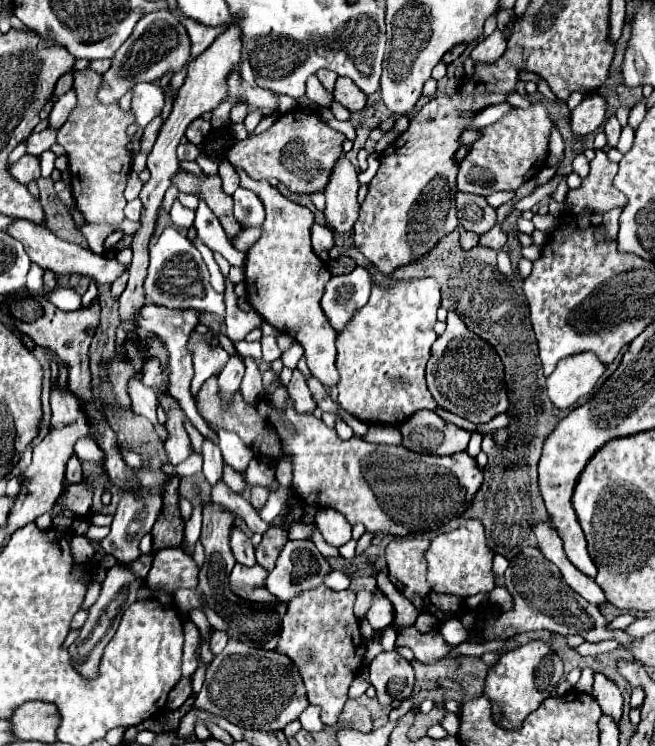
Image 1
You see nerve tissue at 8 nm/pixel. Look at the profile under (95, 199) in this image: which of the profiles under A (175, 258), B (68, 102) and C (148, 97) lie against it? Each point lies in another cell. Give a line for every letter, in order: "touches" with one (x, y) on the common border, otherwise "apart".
A: apart
B: touches (71, 110)
C: touches (134, 114)

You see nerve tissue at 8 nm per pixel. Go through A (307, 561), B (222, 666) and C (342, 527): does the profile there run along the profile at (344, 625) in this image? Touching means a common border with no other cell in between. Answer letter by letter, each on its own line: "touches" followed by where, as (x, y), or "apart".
A: touches (303, 590)
B: touches (297, 671)
C: apart

